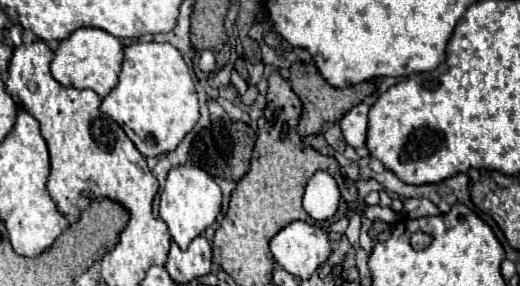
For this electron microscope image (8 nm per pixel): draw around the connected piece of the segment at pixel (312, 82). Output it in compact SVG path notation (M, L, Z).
M294 63L290 67L288 83L290 83L292 91L298 95L298 99L302 101L302 115L300 115L300 123L298 123L300 137L318 135L324 125L328 127L328 123L334 125L336 121L340 121L354 105L362 103L362 99L374 91L372 83L368 83L368 81L358 83L354 87L346 87L346 89L334 89L320 77L320 73L314 65L304 65L304 63Z

